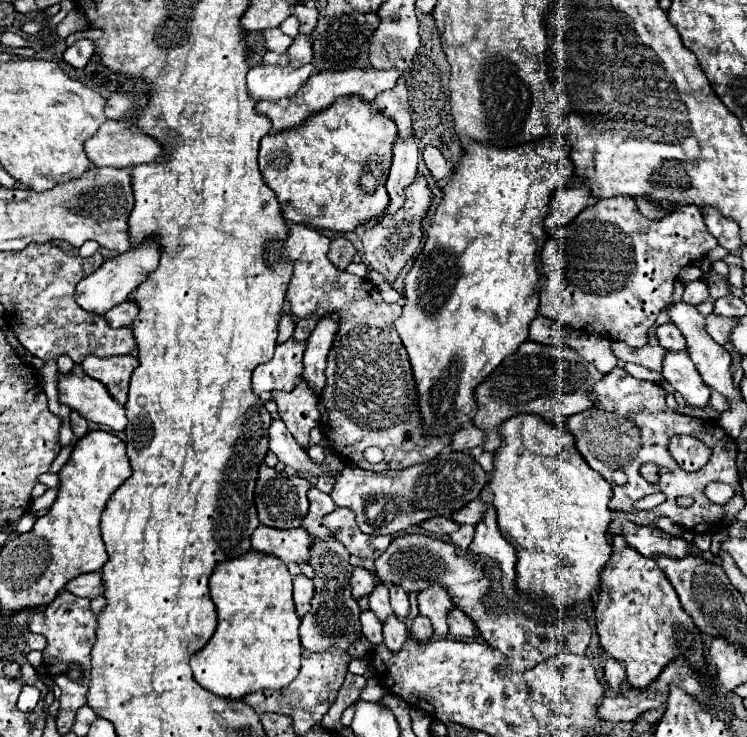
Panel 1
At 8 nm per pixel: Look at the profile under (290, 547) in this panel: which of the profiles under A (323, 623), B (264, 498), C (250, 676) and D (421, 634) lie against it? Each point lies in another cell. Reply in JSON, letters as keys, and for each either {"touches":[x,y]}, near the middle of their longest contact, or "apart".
{"A":{"touches":[308,550]},"B":{"touches":[279,528]},"C":{"touches":[270,555]},"D":"apart"}

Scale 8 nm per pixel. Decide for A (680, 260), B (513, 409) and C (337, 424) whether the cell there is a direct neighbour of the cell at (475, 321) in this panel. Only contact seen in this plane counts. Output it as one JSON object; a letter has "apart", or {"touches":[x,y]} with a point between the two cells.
{"A":{"touches":[540,275]},"B":{"touches":[488,376]},"C":{"touches":[413,378]}}

